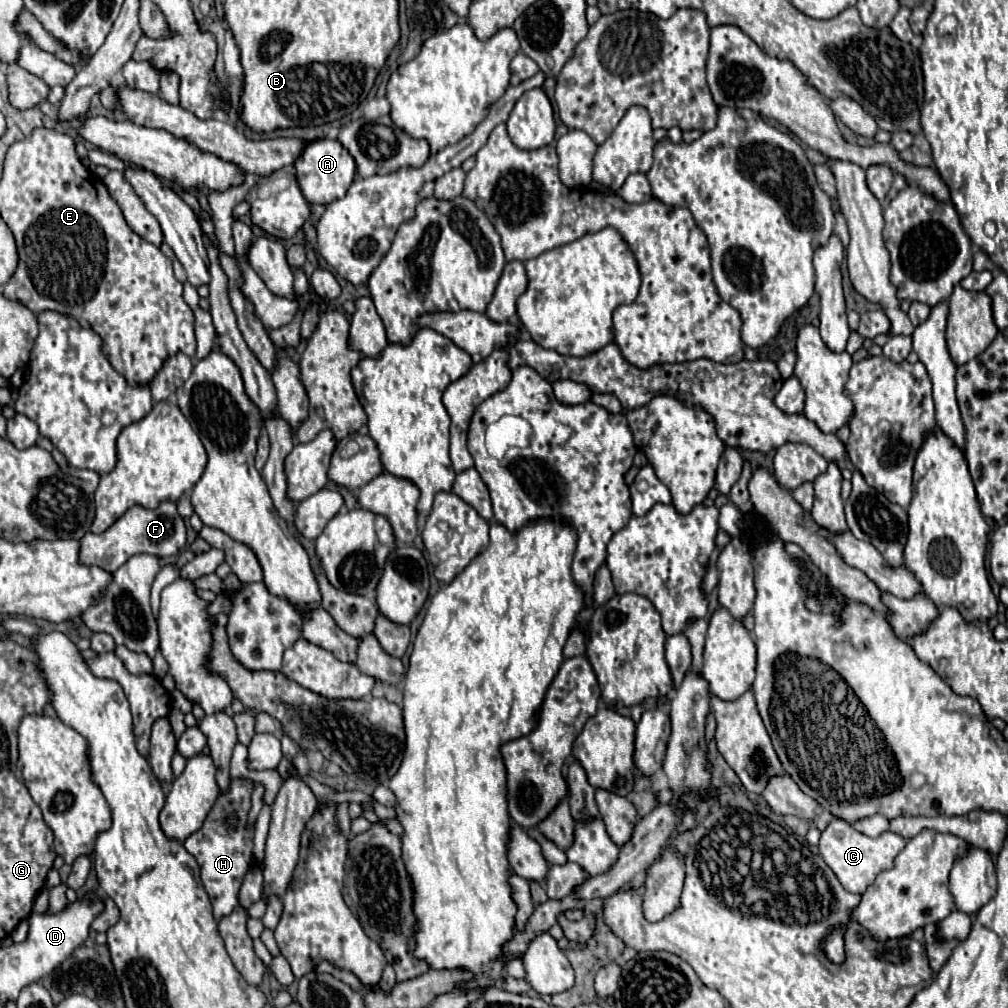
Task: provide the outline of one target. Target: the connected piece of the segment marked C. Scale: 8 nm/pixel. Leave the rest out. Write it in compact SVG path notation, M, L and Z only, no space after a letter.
M833 819L827 829L821 833L821 841L819 841L819 851L821 857L825 859L825 863L833 869L833 873L837 875L837 879L841 881L841 885L851 891L851 893L863 893L881 871L887 871L893 867L893 859L897 857L897 853L905 847L905 839L897 833L883 833L879 837L867 837L863 833L859 833L857 829L853 829L849 823L841 821L841 819Z

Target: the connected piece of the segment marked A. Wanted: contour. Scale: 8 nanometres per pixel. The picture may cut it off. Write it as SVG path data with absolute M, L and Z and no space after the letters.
M319 139L319 141L309 143L303 149L301 157L297 159L295 169L297 169L299 187L305 195L305 199L309 203L321 203L321 205L327 205L335 199L341 199L347 193L347 189L355 177L353 157L349 155L349 151L339 141L333 141L333 139Z

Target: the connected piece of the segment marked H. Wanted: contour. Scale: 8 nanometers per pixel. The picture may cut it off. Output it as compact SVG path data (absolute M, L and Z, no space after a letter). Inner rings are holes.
M231 779L229 789L225 793L219 793L213 809L203 821L203 827L191 833L183 841L185 849L199 863L201 881L205 891L211 897L215 921L229 915L237 907L239 887L243 883L245 873L253 867L253 827L247 827L247 815L251 809L251 793L253 793L253 781ZM229 817L233 817L237 823L229 823Z

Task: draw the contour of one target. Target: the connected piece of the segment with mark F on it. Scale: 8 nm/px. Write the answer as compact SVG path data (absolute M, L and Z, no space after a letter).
M161 501L157 509L145 509L141 505L135 505L125 511L105 533L87 533L81 539L81 551L79 561L83 565L97 565L109 573L115 573L121 565L129 561L129 557L139 553L151 553L159 557L177 555L179 549L185 545L185 523L183 517L177 513L175 501Z

